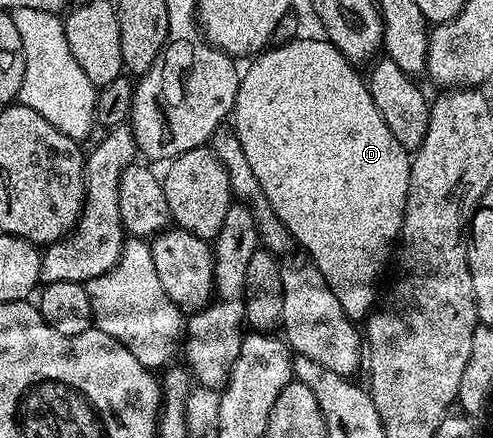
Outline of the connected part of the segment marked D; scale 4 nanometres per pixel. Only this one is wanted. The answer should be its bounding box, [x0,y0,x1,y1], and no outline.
[234,36,412,320]

